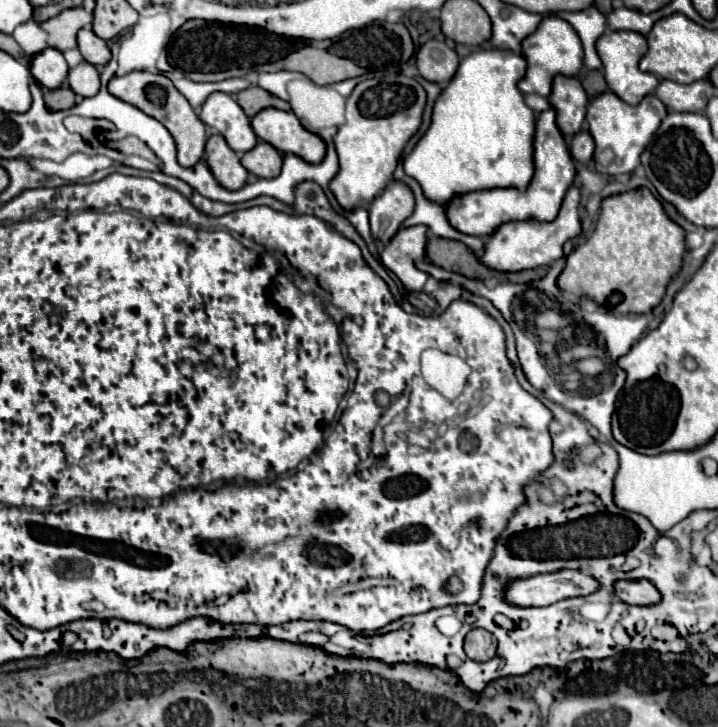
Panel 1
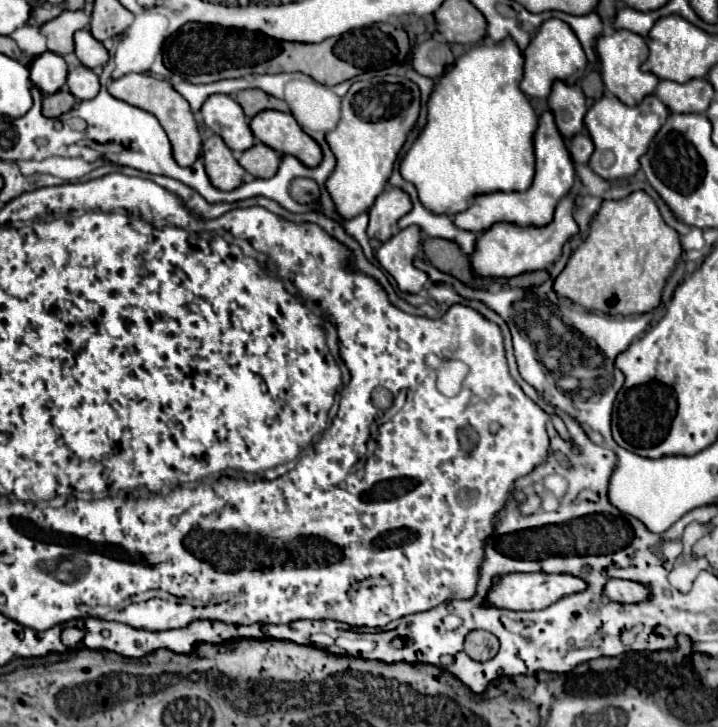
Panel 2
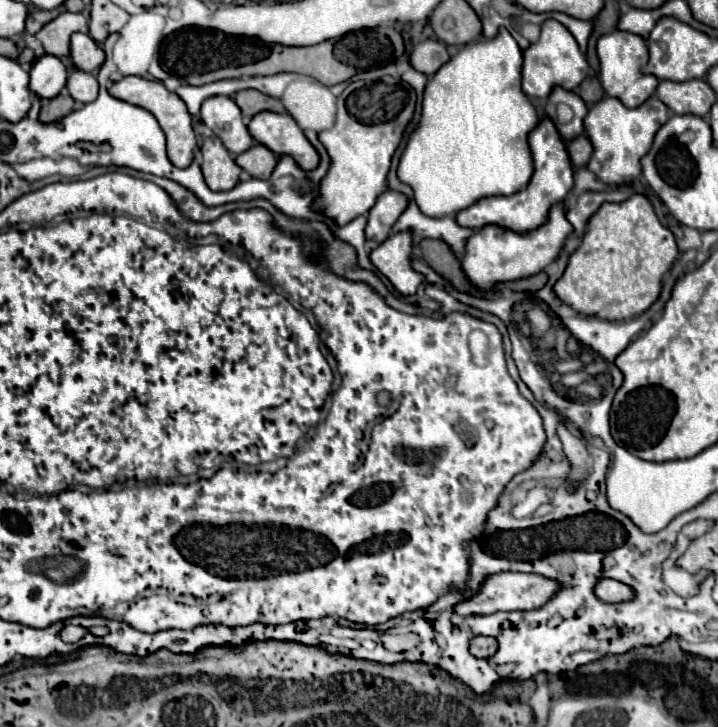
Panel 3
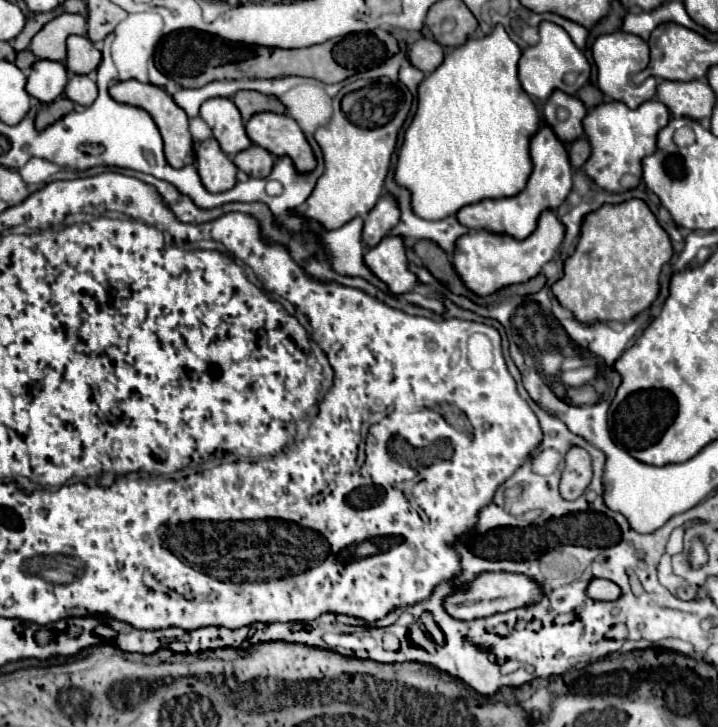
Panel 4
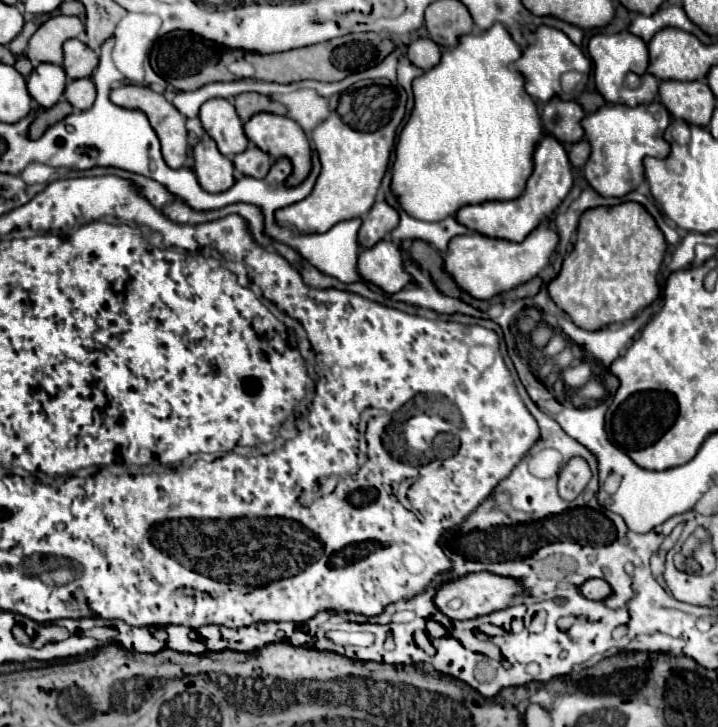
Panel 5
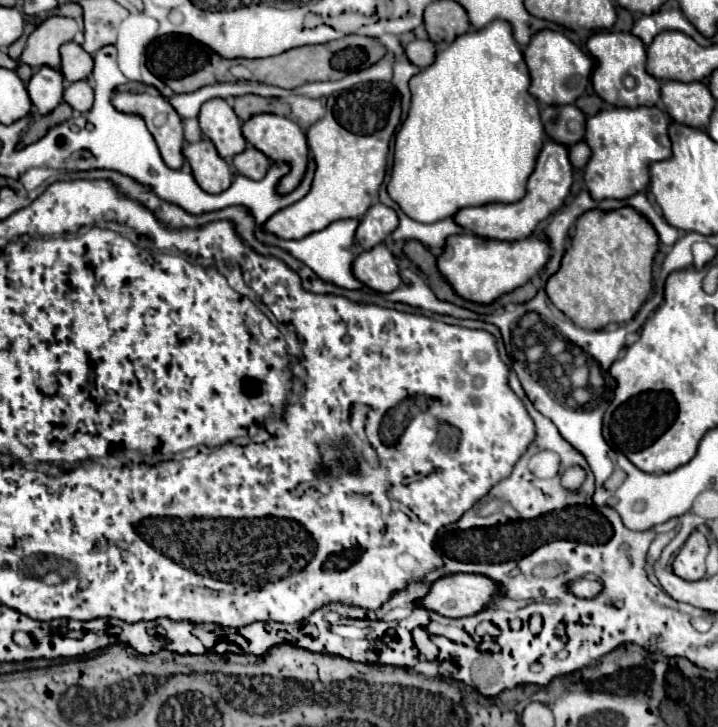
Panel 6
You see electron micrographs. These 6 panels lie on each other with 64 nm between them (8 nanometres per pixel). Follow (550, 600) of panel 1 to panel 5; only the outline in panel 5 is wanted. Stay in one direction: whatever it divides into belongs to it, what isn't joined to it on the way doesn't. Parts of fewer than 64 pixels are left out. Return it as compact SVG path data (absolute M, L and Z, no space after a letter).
M476 572L476 574L466 574L462 578L444 582L436 588L434 604L436 608L446 614L450 620L470 620L476 616L484 616L502 608L508 608L510 600L522 594L522 586L514 578L502 578L490 572Z

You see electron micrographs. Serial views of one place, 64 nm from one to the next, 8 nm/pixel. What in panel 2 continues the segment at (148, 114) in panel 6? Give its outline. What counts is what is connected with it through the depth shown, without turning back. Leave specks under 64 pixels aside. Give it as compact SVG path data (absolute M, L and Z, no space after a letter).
M126 74L118 80L112 80L108 86L108 92L114 98L124 100L136 108L142 108L142 110L146 110L158 118L158 122L162 124L164 132L170 138L172 156L174 156L178 166L192 166L196 162L196 158L200 154L200 144L202 144L198 124L194 120L194 114L190 112L188 102L168 82L164 82L160 78L152 78L150 74Z

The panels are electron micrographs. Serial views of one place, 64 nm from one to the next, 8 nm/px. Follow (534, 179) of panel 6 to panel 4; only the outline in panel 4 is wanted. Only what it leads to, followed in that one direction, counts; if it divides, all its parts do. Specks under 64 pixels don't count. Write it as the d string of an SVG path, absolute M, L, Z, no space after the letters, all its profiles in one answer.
M542 126L538 134L530 142L530 156L534 162L534 170L528 178L528 186L512 196L512 198L498 198L498 200L482 200L476 204L468 204L458 210L456 218L466 228L474 230L488 230L492 234L506 234L514 240L524 240L538 224L538 218L544 210L556 210L562 200L572 190L572 166L568 160L568 152L564 144L556 138L550 126Z

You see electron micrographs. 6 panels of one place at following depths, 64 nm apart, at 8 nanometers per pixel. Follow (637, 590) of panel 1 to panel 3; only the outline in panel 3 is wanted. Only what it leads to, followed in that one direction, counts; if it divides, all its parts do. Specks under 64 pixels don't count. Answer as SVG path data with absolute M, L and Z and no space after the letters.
M602 578L596 582L594 586L594 594L602 600L602 602L624 602L632 598L632 588L626 584L620 584L616 580L610 578Z

